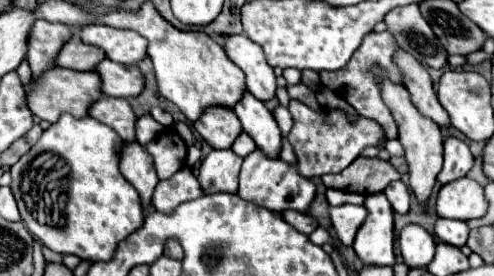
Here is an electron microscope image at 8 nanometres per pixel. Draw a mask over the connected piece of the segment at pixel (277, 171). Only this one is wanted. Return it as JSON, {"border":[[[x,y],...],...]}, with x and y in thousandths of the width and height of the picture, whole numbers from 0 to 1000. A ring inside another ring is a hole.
{"border":[[[518,540],[490,591],[482,707],[494,728],[510,728],[514,743],[534,750],[534,757],[555,764],[555,772],[571,772],[583,757],[619,764],[628,750],[636,707],[640,707],[640,678],[628,649],[603,634],[599,605],[579,598],[571,576],[538,576],[538,562],[530,562],[530,547]]]}

